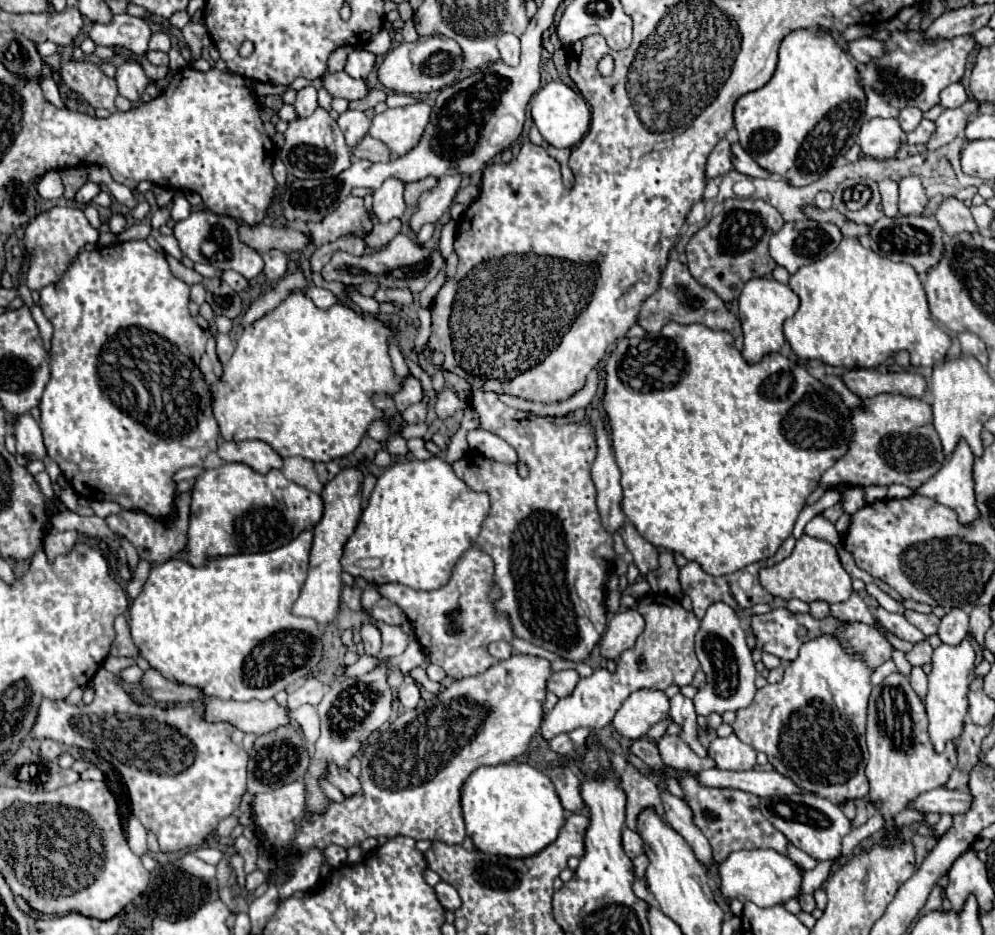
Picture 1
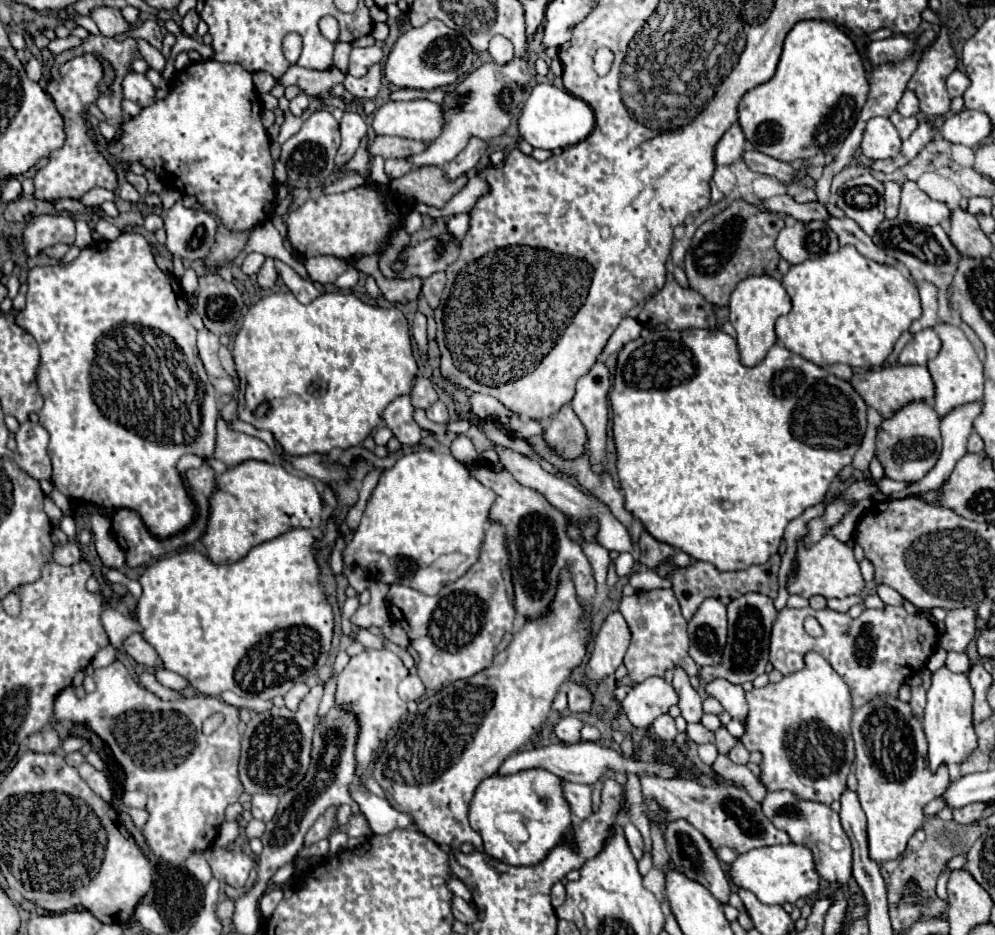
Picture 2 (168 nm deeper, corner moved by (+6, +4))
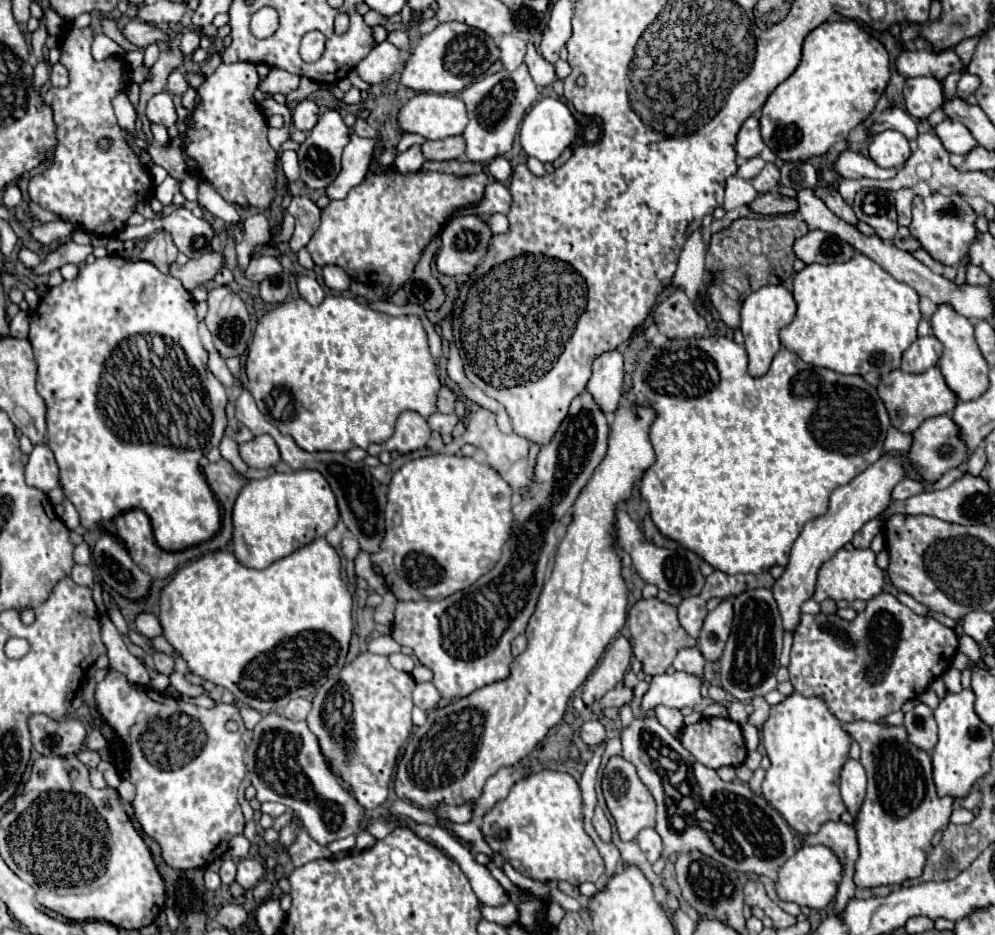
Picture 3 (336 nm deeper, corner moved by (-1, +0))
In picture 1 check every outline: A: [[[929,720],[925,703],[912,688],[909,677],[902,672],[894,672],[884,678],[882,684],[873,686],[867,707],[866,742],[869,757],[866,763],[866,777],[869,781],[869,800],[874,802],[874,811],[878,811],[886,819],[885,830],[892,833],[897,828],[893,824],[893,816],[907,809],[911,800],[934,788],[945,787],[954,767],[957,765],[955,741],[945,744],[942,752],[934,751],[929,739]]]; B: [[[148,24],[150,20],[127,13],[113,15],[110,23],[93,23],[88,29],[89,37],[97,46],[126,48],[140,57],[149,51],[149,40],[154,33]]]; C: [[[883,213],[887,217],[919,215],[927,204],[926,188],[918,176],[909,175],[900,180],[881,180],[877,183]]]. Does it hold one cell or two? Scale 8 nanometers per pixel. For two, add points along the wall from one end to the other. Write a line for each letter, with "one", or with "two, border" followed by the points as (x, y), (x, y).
A: one
B: one
C: two, border (897, 181), (897, 207), (900, 215)

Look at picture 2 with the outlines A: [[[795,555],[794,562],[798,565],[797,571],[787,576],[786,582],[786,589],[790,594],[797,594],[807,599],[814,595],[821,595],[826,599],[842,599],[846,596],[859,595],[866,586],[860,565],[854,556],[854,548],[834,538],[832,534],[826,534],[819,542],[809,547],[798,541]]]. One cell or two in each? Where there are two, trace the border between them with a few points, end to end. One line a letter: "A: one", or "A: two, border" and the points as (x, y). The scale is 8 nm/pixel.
A: one

